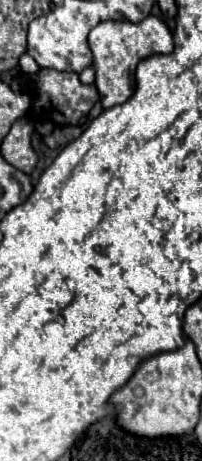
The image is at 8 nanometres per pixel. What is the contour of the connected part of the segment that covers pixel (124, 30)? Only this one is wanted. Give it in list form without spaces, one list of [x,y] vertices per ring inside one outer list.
[[[148,16],[138,24],[112,22],[112,20],[102,22],[90,30],[88,44],[94,54],[94,70],[96,70],[94,84],[98,88],[104,110],[108,110],[116,104],[124,104],[134,94],[134,88],[136,88],[134,72],[142,60],[146,60],[154,54],[170,54],[174,48],[168,26],[162,20],[158,20],[156,16]]]

